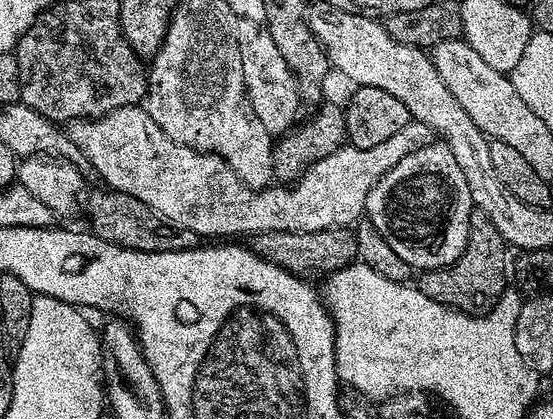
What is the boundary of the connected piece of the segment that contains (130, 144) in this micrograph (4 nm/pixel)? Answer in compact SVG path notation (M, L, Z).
M139 105L113 109L108 115L100 115L98 119L81 119L72 122L69 127L69 138L73 141L73 145L77 145L77 149L81 149L81 153L85 153L85 157L90 161L94 174L96 176L99 174L100 177L103 178L100 180L102 180L106 186L110 187L112 191L129 193L129 197L137 197L137 201L149 205L151 213L153 215L158 215L164 223L172 227L177 227L180 231L190 233L196 237L202 237L202 235L223 235L219 237L239 237L235 235L248 235L248 237L254 237L261 231L313 233L319 230L350 228L352 225L358 224L360 220L364 218L367 209L367 198L373 189L373 185L377 185L377 181L381 181L381 177L385 177L385 173L389 173L389 169L393 169L393 165L397 165L397 161L401 161L401 157L405 157L409 153L416 151L418 147L423 147L426 143L432 142L433 128L431 124L426 121L409 122L405 125L405 129L401 129L401 133L393 133L393 137L389 137L389 141L381 141L381 145L373 145L373 149L357 149L356 147L345 145L341 149L337 149L337 153L329 153L329 157L321 157L321 161L312 163L294 183L290 185L272 185L262 189L245 186L237 177L235 170L233 170L219 155L213 155L206 151L197 151L193 147L188 147L186 143L173 141L173 137L166 135L161 129L161 125L157 125L157 121L153 121L151 114Z

